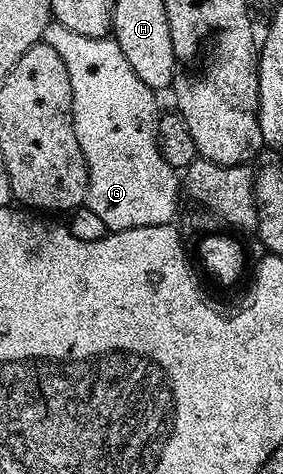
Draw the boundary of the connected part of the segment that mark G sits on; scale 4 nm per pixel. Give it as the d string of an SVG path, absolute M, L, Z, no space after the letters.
M51 20L43 40L55 48L55 52L59 52L63 64L67 64L67 76L71 76L73 127L89 169L87 204L91 212L103 219L109 232L170 225L177 214L179 174L171 168L171 164L167 164L167 160L163 160L157 147L158 95L147 84L143 84L139 76L135 76L135 68L127 64L127 56L123 56L123 48L119 48L116 37L79 36L79 32L71 32L71 28L63 28L63 24Z

